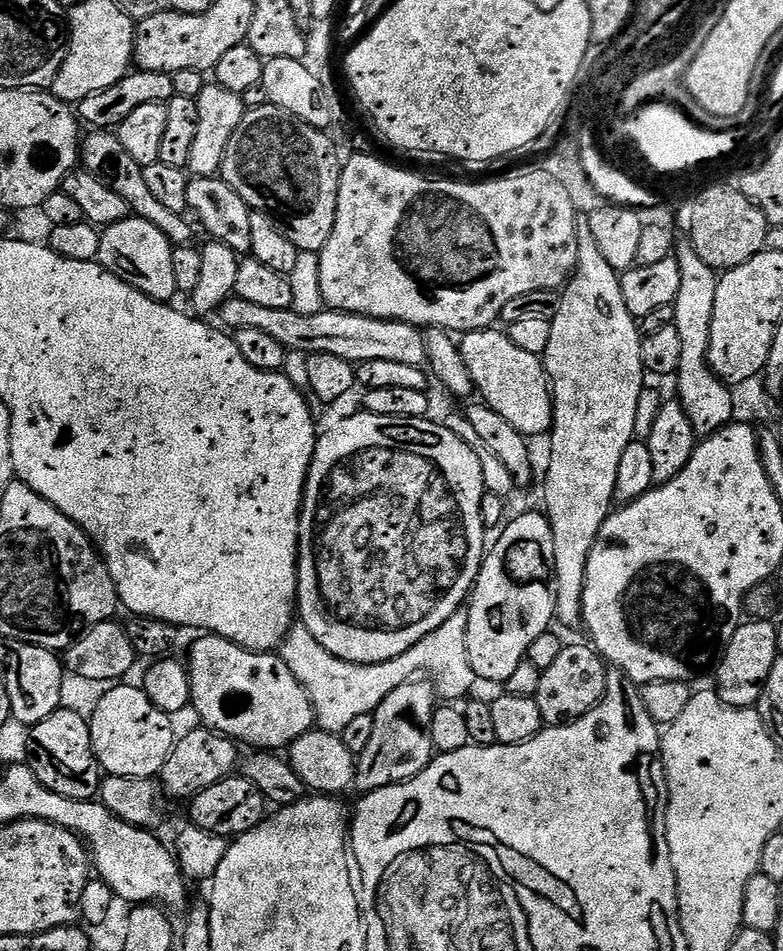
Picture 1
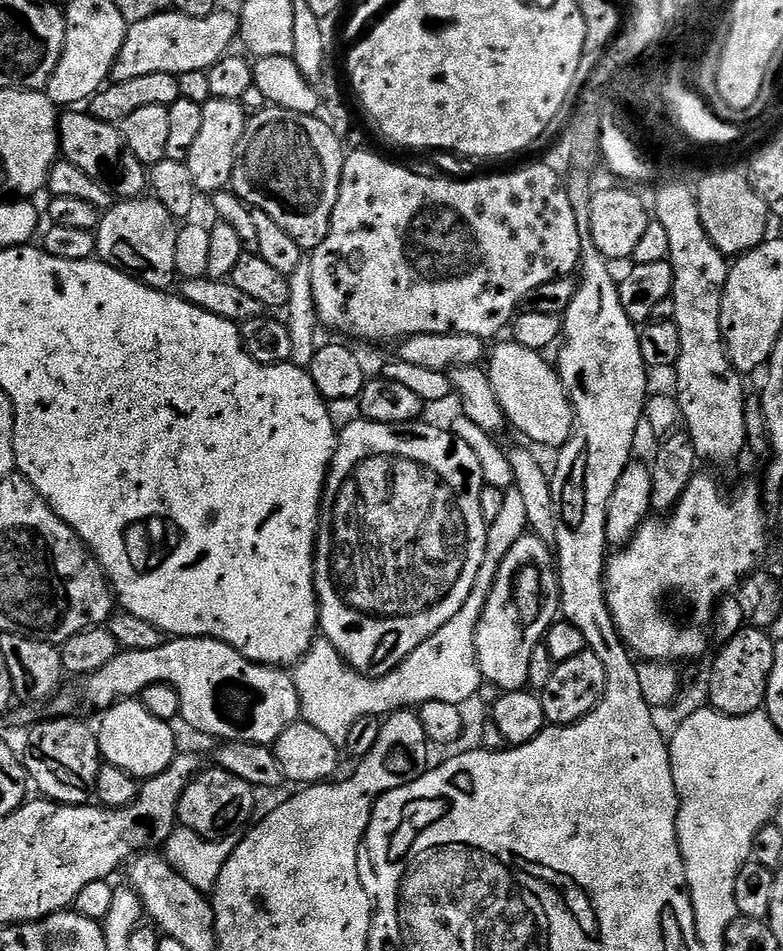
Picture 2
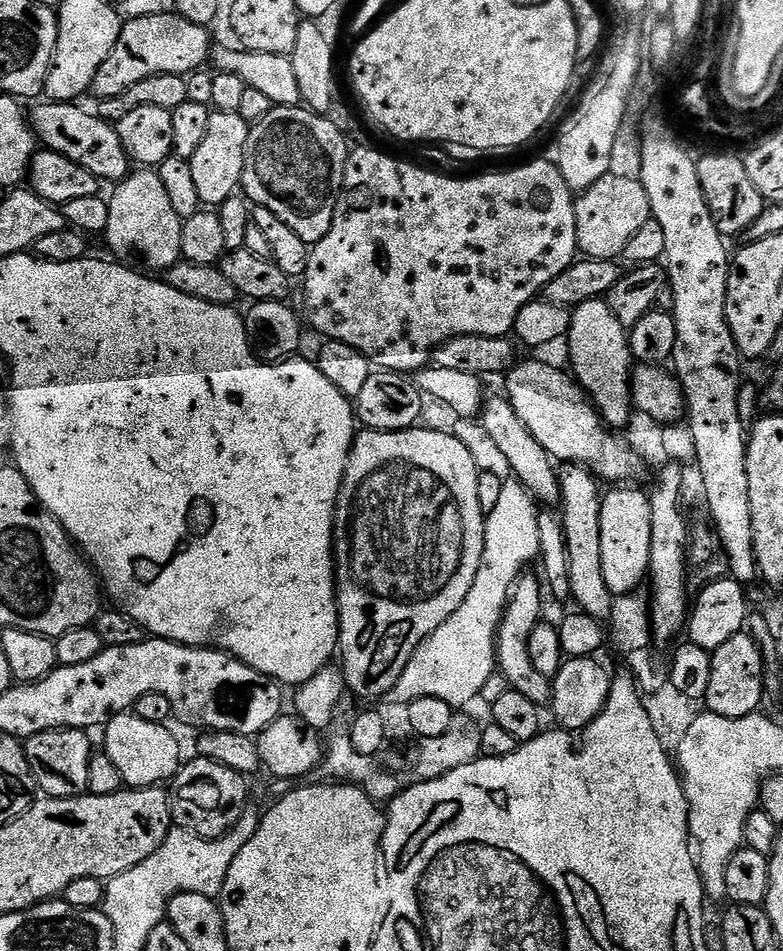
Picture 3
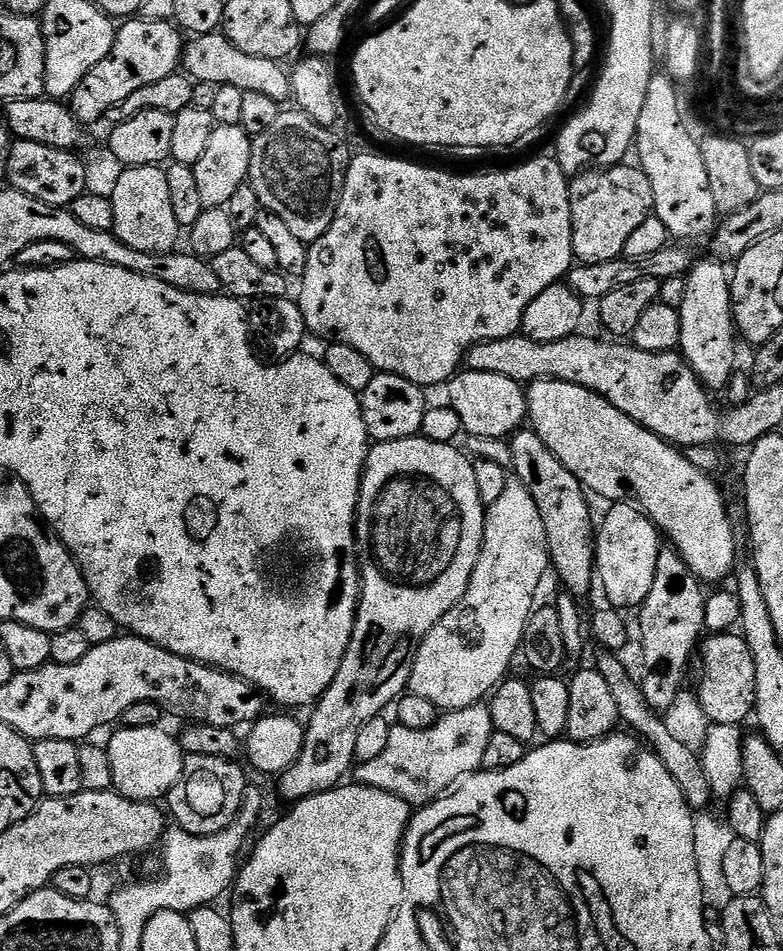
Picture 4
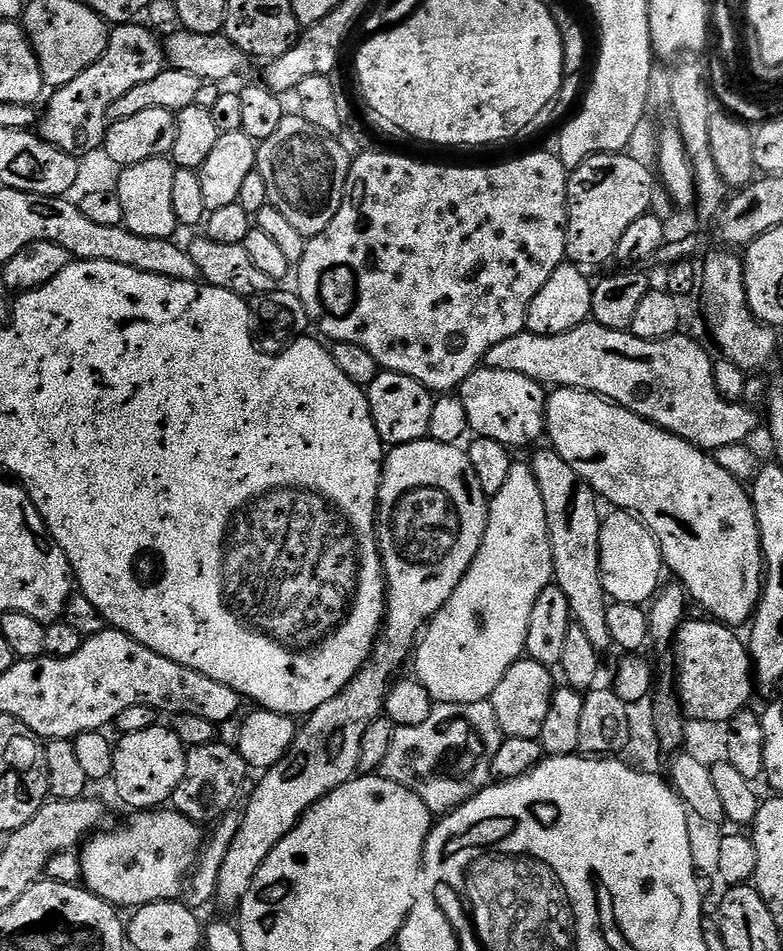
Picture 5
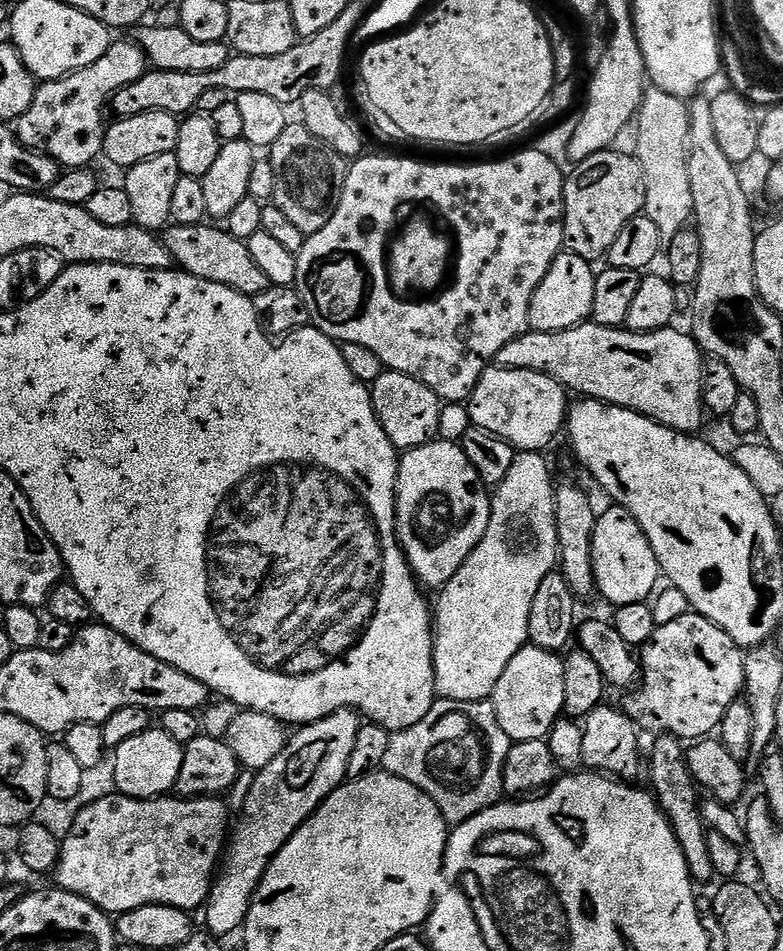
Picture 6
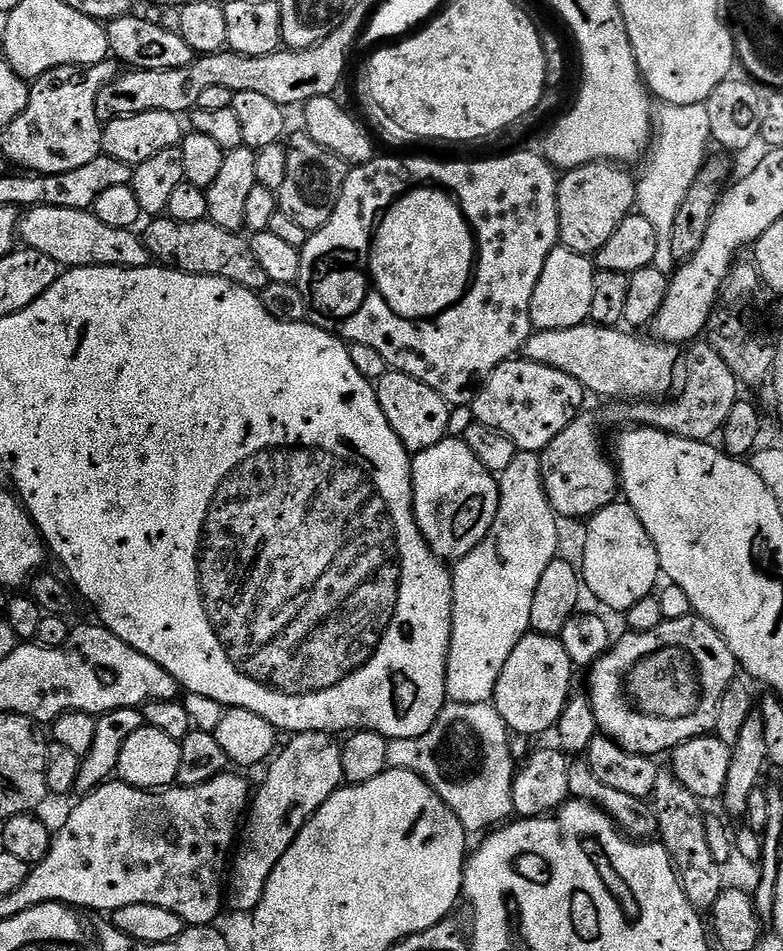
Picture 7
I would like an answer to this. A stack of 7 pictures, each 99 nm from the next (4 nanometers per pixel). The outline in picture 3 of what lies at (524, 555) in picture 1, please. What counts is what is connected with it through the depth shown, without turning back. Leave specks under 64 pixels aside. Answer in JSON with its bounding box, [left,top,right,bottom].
[496,578,552,706]

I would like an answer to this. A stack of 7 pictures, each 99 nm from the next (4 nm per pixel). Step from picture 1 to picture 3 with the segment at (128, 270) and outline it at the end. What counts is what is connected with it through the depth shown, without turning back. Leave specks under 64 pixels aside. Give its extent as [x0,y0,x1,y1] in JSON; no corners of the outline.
[102,170,184,274]

